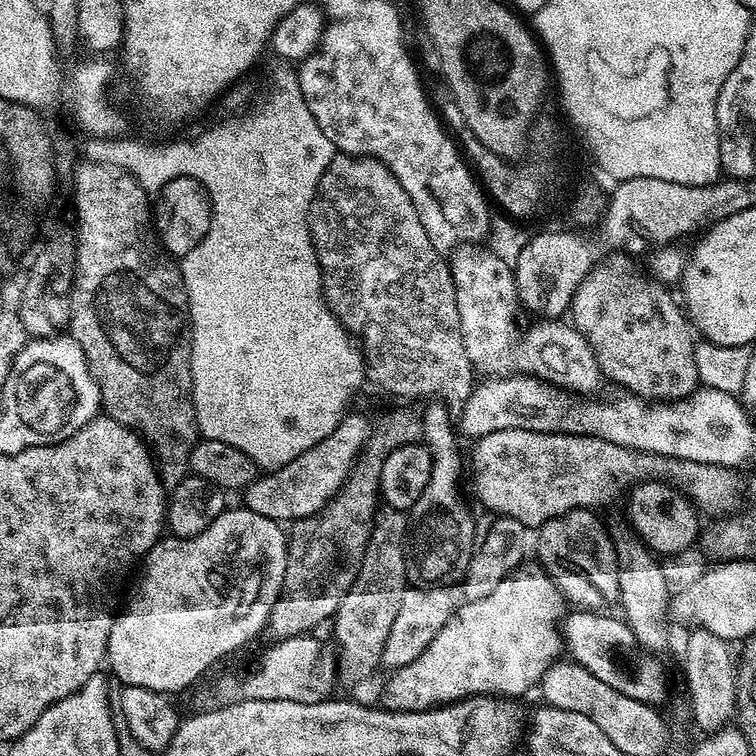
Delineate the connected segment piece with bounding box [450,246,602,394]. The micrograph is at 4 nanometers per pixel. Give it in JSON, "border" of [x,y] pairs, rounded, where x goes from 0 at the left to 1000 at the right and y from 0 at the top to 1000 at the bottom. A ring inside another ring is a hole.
{"border":[[[614,325],[597,340],[595,353],[616,474],[636,499],[708,497],[747,519],[787,520],[783,517],[796,504],[796,493],[780,452],[762,433],[741,421],[720,421],[688,440],[683,417],[690,406],[679,351],[664,347],[644,325]]]}

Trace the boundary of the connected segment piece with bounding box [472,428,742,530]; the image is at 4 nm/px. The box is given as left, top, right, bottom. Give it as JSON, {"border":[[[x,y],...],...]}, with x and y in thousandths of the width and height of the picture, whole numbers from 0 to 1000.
{"border":[[[671,566],[634,578],[628,587],[631,589],[627,593],[624,614],[631,656],[655,681],[680,685],[701,701],[710,700],[725,688],[758,677],[761,672],[792,673],[792,667],[807,665],[823,646],[829,647],[832,643],[860,635],[882,638],[885,642],[889,639],[894,644],[890,647],[911,657],[914,665],[930,681],[933,677],[934,681],[942,683],[940,685],[962,684],[972,679],[981,667],[981,640],[979,646],[979,635],[974,631],[978,628],[970,620],[898,608],[890,603],[872,603],[864,598],[845,598],[837,593],[792,582],[790,577],[758,577],[754,571],[712,571]]]}

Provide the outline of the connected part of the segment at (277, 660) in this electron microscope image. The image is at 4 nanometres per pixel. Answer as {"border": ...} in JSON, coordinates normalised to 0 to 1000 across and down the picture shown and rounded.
{"border":[[[406,840],[385,841],[361,851],[340,884],[319,894],[291,894],[280,905],[282,933],[313,931],[321,926],[377,926],[414,931],[440,919],[439,903],[447,899],[446,885],[437,877],[418,878],[418,868],[407,862]]]}

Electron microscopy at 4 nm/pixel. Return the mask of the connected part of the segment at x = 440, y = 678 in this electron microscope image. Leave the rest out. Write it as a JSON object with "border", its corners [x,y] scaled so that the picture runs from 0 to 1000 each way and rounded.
{"border":[[[689,749],[671,762],[664,770],[659,770],[659,775],[653,775],[653,780],[648,780],[648,786],[643,786],[643,791],[632,791],[631,794],[622,794],[608,800],[599,808],[598,815],[585,828],[585,833],[575,840],[574,847],[563,854],[563,860],[548,870],[541,880],[534,880],[530,884],[522,885],[512,896],[508,907],[505,922],[507,935],[521,942],[557,942],[565,937],[581,937],[589,931],[602,931],[606,926],[616,926],[620,921],[655,921],[657,923],[688,923],[692,915],[698,915],[713,906],[714,899],[720,896],[722,886],[734,878],[743,868],[743,831],[742,825],[749,813],[749,795],[746,787],[741,784],[741,776],[733,771],[724,757],[713,749]]]}

